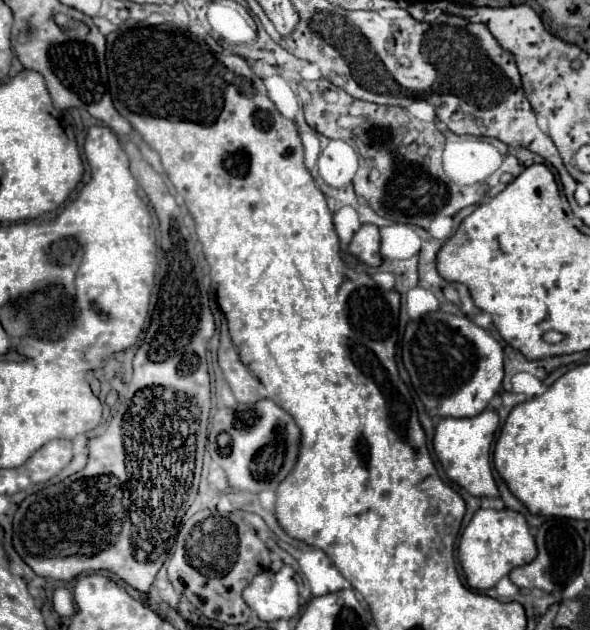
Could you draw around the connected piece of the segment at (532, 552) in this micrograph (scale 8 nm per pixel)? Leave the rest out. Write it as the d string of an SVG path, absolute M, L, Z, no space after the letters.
M478 509L464 529L458 543L458 559L464 577L472 589L486 591L494 587L502 577L506 577L514 567L526 565L536 557L536 543L528 531L528 523L522 513L512 509Z

